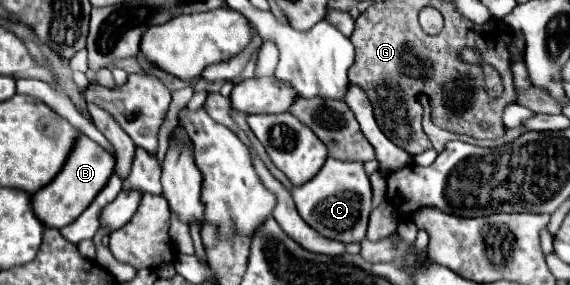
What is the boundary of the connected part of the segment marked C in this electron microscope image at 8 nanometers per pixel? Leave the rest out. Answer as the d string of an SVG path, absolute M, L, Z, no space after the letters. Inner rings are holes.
M327 158L315 178L301 186L293 186L293 200L299 216L321 236L347 242L361 242L367 232L371 212L371 182L363 162L343 162Z

